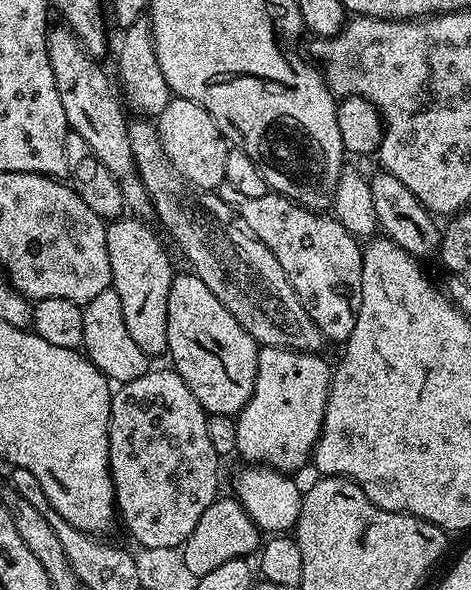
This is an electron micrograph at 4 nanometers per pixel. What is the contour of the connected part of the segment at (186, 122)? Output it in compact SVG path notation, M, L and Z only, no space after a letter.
M173 97L158 116L158 129L168 162L187 182L206 191L211 191L224 182L226 156L230 146L214 120L201 106L185 98Z

